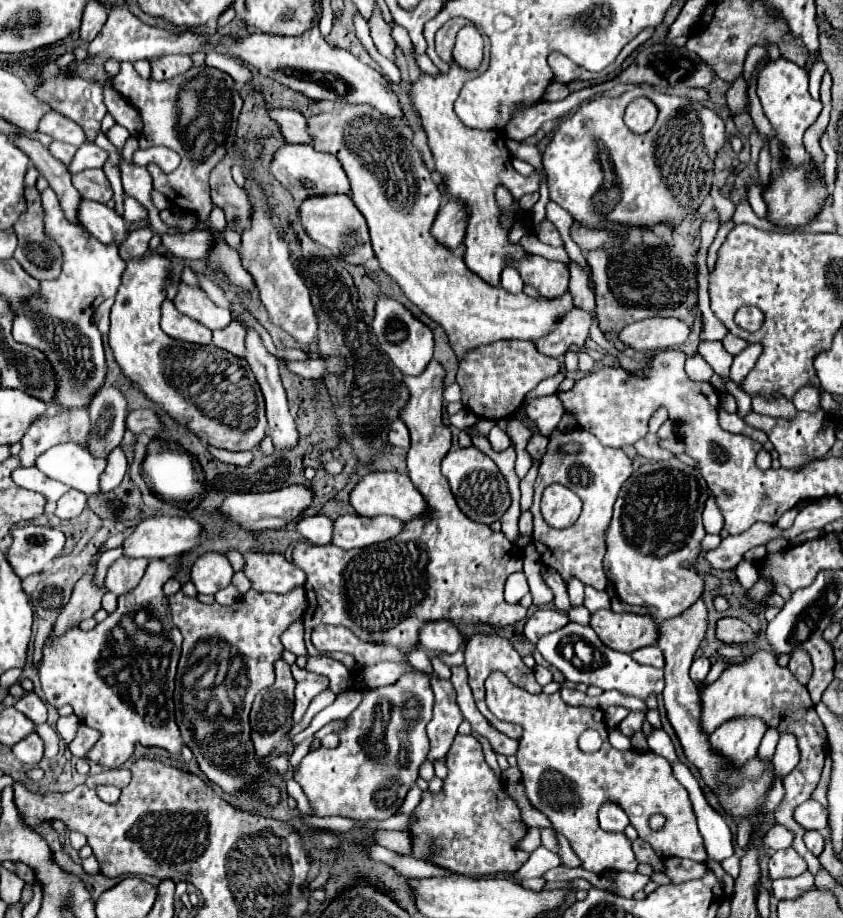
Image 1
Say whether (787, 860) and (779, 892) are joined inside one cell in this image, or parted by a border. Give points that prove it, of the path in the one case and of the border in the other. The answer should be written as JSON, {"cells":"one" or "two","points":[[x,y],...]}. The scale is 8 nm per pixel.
{"cells":"two","points":[[774,880],[778,878],[795,878],[799,875],[802,875],[806,870],[808,870]]}

